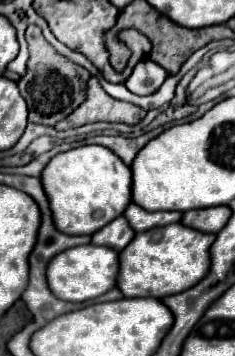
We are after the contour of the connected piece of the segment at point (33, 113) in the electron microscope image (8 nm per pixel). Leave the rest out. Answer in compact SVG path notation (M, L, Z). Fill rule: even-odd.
M34 24L28 26L26 40L28 40L28 48L30 48L30 58L28 58L26 74L18 80L18 88L30 110L28 122L54 126L56 122L60 122L68 114L72 114L86 100L86 84L88 84L90 72L86 68L70 62L66 56L58 54L52 48L52 44L46 42L46 38L42 36L40 26L34 26ZM70 68L72 68L72 80L70 80ZM70 94L72 94L72 110L70 110Z

